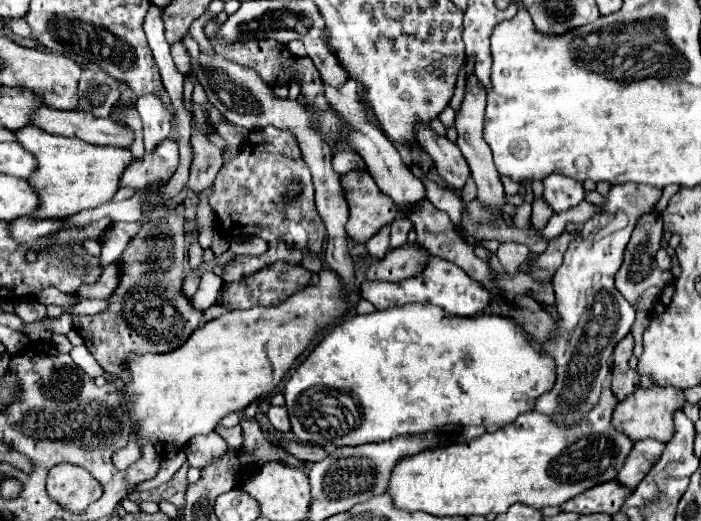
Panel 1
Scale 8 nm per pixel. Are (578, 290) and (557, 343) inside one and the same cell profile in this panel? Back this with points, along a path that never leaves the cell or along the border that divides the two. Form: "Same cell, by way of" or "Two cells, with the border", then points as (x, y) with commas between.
Same cell, by way of (570, 314)

